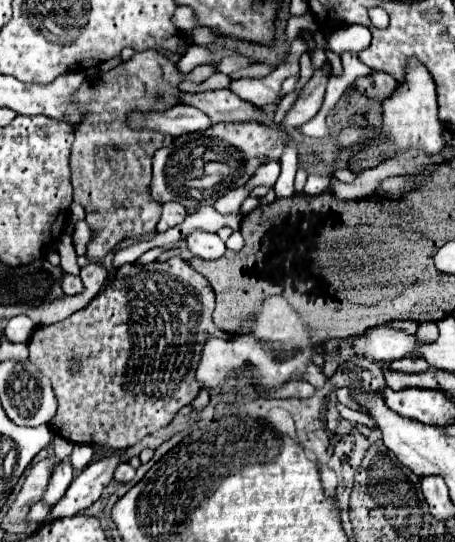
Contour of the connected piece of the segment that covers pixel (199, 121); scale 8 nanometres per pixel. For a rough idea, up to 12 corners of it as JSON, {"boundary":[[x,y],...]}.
{"boundary":[[194,106],[130,114],[132,128],[170,136],[204,132],[212,120]]}

